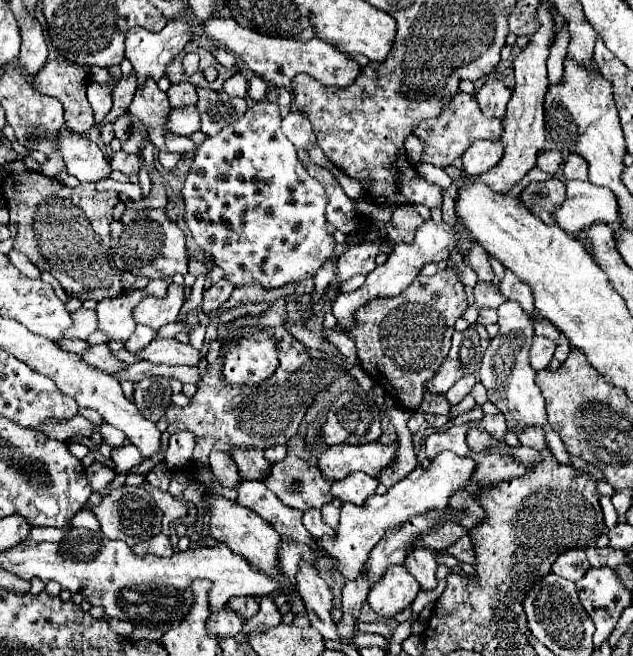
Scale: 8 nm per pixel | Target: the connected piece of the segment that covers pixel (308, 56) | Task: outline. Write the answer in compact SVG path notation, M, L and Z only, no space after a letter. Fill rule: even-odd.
M213 17L205 23L203 31L217 41L219 45L225 45L229 51L233 51L241 61L247 63L247 67L267 83L275 87L287 87L291 79L299 73L307 73L313 79L321 81L323 85L335 85L335 87L345 87L351 85L357 73L361 73L361 67L353 63L345 53L339 49L333 49L327 41L311 39L311 41L297 41L297 39L281 39L281 37L265 37L261 33L255 33L251 29L241 27L233 19L219 19Z

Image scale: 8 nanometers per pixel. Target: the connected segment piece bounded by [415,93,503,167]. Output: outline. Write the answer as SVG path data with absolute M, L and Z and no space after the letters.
M457 93L447 107L443 109L439 119L433 121L423 121L421 125L415 127L415 135L425 143L425 151L423 151L423 161L425 163L433 163L437 167L447 167L451 165L457 157L461 157L465 153L465 149L475 141L475 139L491 139L491 141L499 141L503 133L503 121L501 119L489 119L481 113L479 103L475 99L475 95L469 93Z

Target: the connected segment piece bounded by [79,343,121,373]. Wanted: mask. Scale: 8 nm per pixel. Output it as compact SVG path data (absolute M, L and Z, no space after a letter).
M105 343L101 345L89 345L89 349L85 353L79 353L79 357L83 357L85 363L89 363L91 367L97 367L101 371L113 371L113 369L121 369L121 363L111 355L109 347Z

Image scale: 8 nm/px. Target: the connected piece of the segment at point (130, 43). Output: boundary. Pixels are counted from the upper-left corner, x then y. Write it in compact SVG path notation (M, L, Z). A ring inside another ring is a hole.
M183 13L181 17L169 19L167 25L163 27L163 31L155 33L155 31L147 31L143 27L133 27L127 33L125 39L125 57L131 61L133 69L137 71L137 77L143 81L145 77L153 77L155 81L159 81L165 75L167 65L177 57L177 53L183 51L183 47L193 39L193 15L191 13Z

